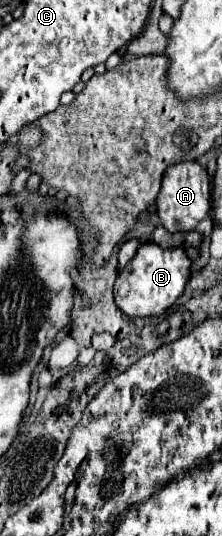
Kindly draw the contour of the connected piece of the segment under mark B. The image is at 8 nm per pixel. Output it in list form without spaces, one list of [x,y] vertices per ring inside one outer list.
[[[142,243],[134,259],[118,273],[114,285],[116,305],[128,317],[158,317],[162,315],[184,291],[190,277],[190,259],[184,249],[160,249],[156,243]]]

